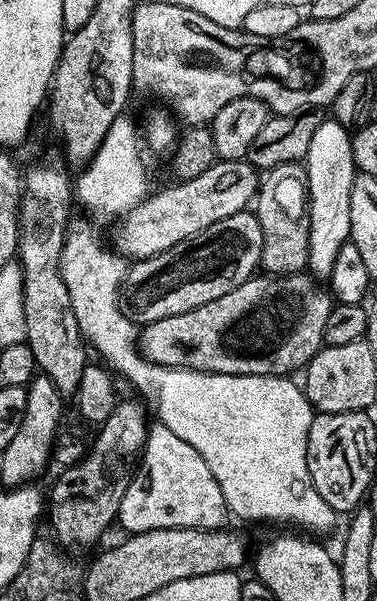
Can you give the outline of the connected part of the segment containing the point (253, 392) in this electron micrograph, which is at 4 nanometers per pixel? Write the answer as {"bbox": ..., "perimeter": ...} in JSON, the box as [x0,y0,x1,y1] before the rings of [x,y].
{"bbox":[59,227,337,531],"perimeter":[[[79,227],[76,231],[68,230],[66,232],[63,241],[63,251],[59,254],[59,272],[65,281],[65,289],[69,289],[69,301],[73,303],[73,313],[77,317],[77,325],[81,329],[84,340],[94,350],[96,347],[108,359],[106,362],[116,372],[119,370],[137,390],[144,391],[149,398],[155,399],[155,407],[159,410],[159,415],[157,415],[158,422],[165,424],[169,429],[173,429],[173,433],[177,433],[177,437],[181,437],[181,441],[189,441],[189,445],[193,445],[193,449],[197,449],[197,453],[201,453],[201,457],[205,457],[205,465],[209,465],[209,470],[213,472],[213,477],[217,477],[217,485],[221,485],[221,497],[225,497],[225,505],[234,518],[236,515],[239,519],[268,519],[271,523],[295,522],[300,523],[303,527],[308,527],[311,531],[329,530],[334,525],[335,519],[337,519],[337,512],[329,505],[325,505],[321,493],[317,493],[317,489],[309,477],[307,438],[309,437],[309,425],[315,419],[316,412],[313,410],[311,402],[308,401],[302,386],[296,380],[294,383],[294,378],[282,375],[222,375],[221,373],[209,373],[208,371],[191,371],[187,367],[162,367],[159,363],[152,363],[143,354],[140,344],[137,342],[136,324],[131,322],[130,317],[123,311],[119,301],[119,287],[127,276],[128,260],[122,254],[112,250],[108,244],[107,247],[89,228]]]}

